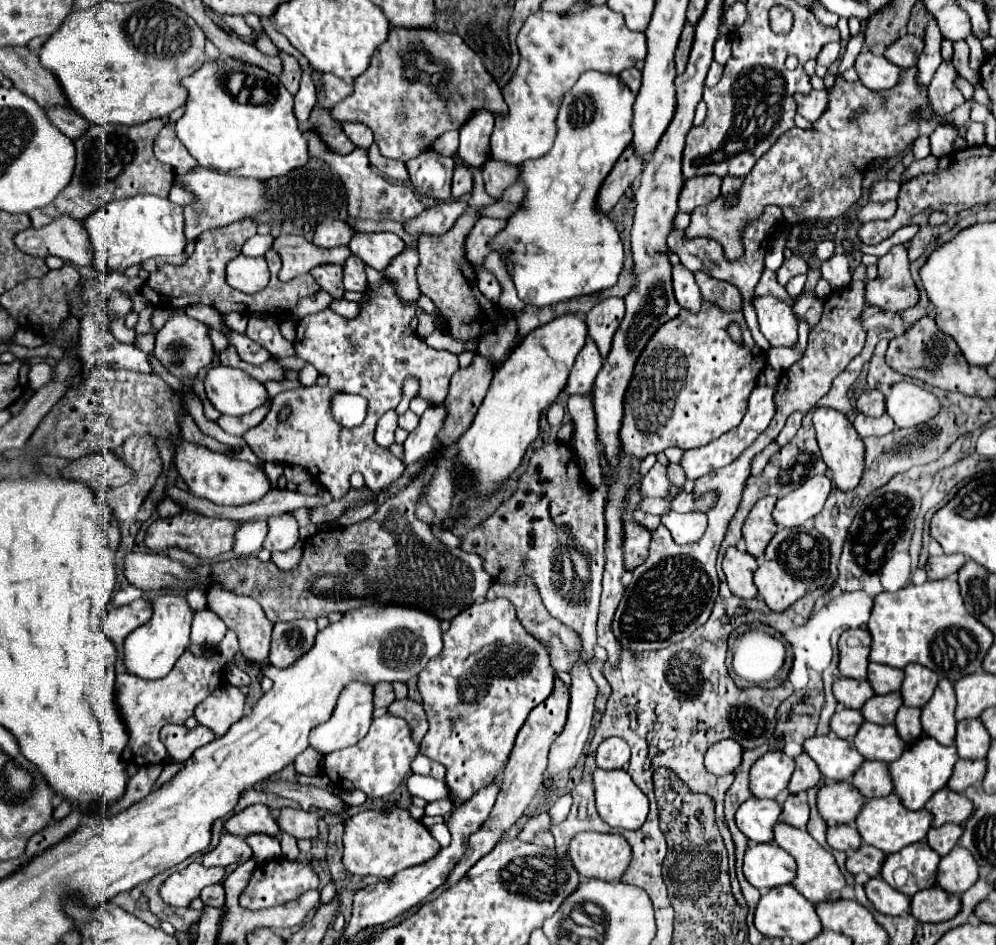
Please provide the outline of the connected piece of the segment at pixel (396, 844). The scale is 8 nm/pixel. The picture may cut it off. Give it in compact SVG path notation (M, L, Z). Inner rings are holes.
M392 807L388 809L388 813L372 809L356 813L346 821L344 867L352 875L374 875L380 879L390 879L406 867L420 865L432 859L438 851L438 841L428 833L428 829L420 821L412 819L406 809Z

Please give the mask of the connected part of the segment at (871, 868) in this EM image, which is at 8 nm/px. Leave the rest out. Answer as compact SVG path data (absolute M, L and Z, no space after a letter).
M860 845L848 859L846 859L846 869L856 875L856 873L866 873L870 877L876 877L882 869L886 855L880 853L880 849L872 849L872 845Z

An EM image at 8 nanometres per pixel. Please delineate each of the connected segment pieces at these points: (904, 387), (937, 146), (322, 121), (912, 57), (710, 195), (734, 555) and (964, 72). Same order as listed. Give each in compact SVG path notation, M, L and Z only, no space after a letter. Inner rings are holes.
M910 381L892 385L890 395L886 397L886 413L894 419L896 427L914 427L924 423L934 417L938 409L938 399Z
M944 125L944 127L936 127L932 133L930 133L930 147L932 147L932 155L934 157L946 157L950 155L954 149L952 149L952 143L954 143L954 137L960 135L954 127L950 125Z
M314 107L312 115L310 115L310 127L316 129L322 135L322 139L328 143L328 147L336 149L336 153L350 153L350 151L354 151L354 143L342 131L340 123L336 123L330 117L328 109Z
M906 33L904 37L900 37L900 41L894 41L892 45L888 45L888 49L884 49L884 57L894 65L906 69L916 65L922 47L924 47L924 41L920 37Z
M690 177L680 193L680 211L692 213L696 207L714 201L720 195L720 185L720 177Z
M728 547L722 561L722 569L726 573L728 587L734 595L742 599L752 599L758 595L756 585L752 583L752 573L758 569L758 563L748 551Z
M962 39L962 41L956 41L956 43L954 43L954 59L952 59L952 63L954 63L956 71L958 71L962 77L966 77L970 83L976 83L980 77L968 67L968 53L970 53L968 43L966 43L964 39Z

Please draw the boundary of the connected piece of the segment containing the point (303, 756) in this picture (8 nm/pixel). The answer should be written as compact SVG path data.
M306 749L296 757L294 767L300 775L318 775L322 769L322 757L314 749Z

